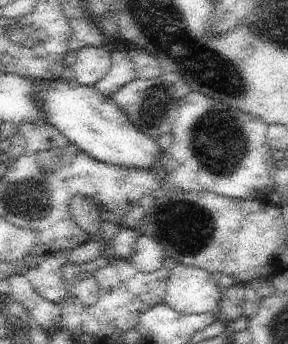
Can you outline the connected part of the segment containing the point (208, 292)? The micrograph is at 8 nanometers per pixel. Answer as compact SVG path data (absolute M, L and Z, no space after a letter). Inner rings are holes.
M176 263L170 270L165 303L179 313L212 313L220 315L223 288L211 272Z

